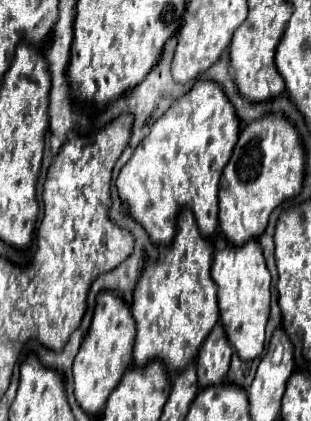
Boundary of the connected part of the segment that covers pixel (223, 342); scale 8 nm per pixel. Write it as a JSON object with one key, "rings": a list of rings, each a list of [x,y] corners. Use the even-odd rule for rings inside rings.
{"rings":[[[218,322],[198,352],[198,384],[200,388],[224,382],[232,358],[232,346]]]}

